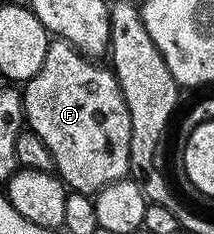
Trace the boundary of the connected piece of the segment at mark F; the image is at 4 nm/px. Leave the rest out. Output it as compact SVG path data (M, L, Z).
M54 38L48 46L48 54L44 54L44 66L40 66L40 70L36 70L36 74L31 80L25 81L21 89L25 127L38 135L44 146L48 146L54 172L67 189L89 197L112 182L123 179L130 171L132 126L128 106L113 71L98 64L101 63L83 56L66 40Z

